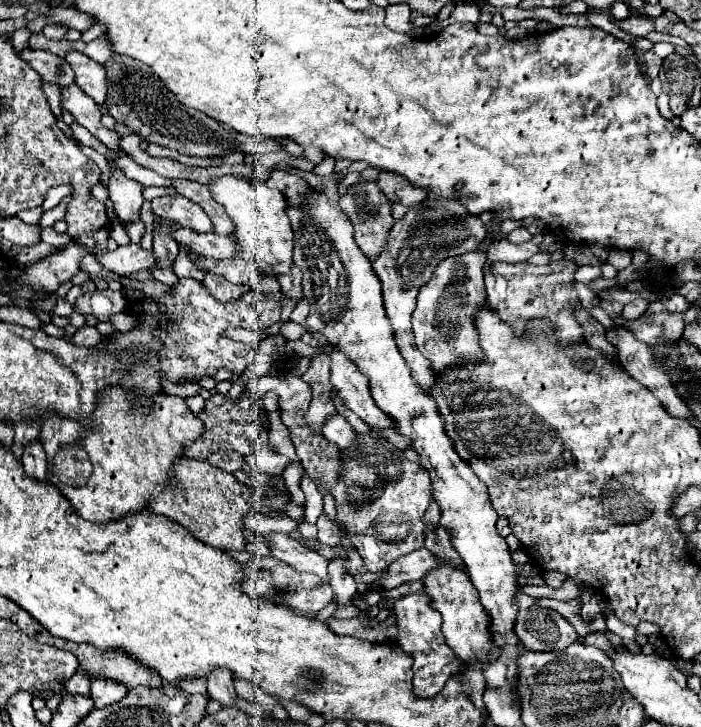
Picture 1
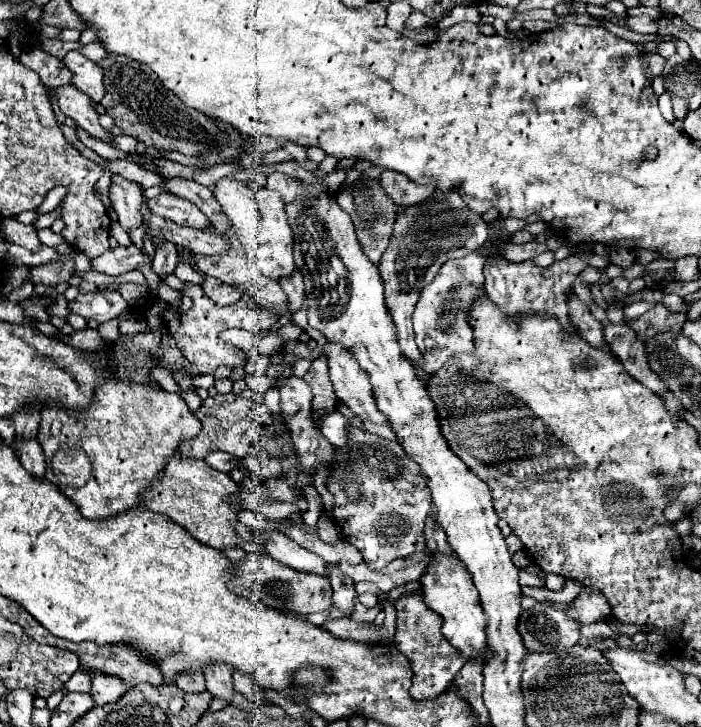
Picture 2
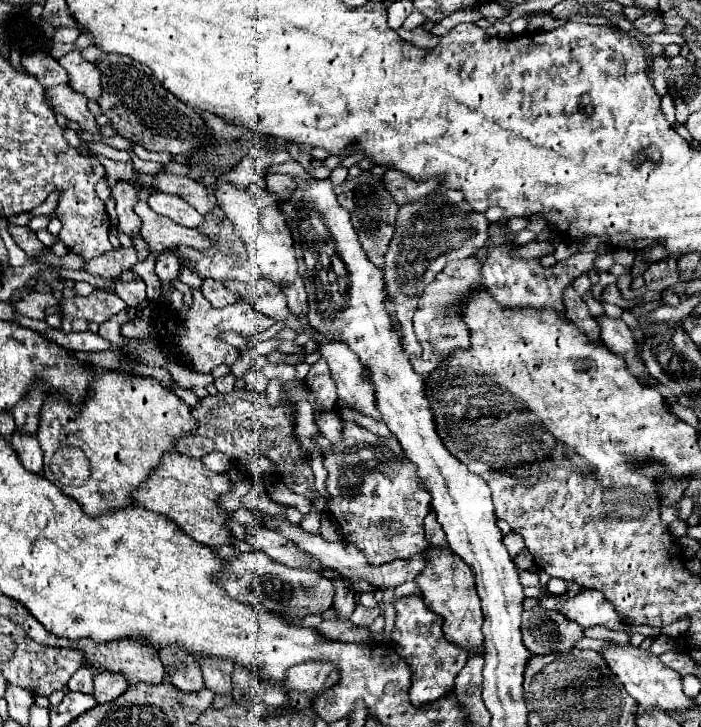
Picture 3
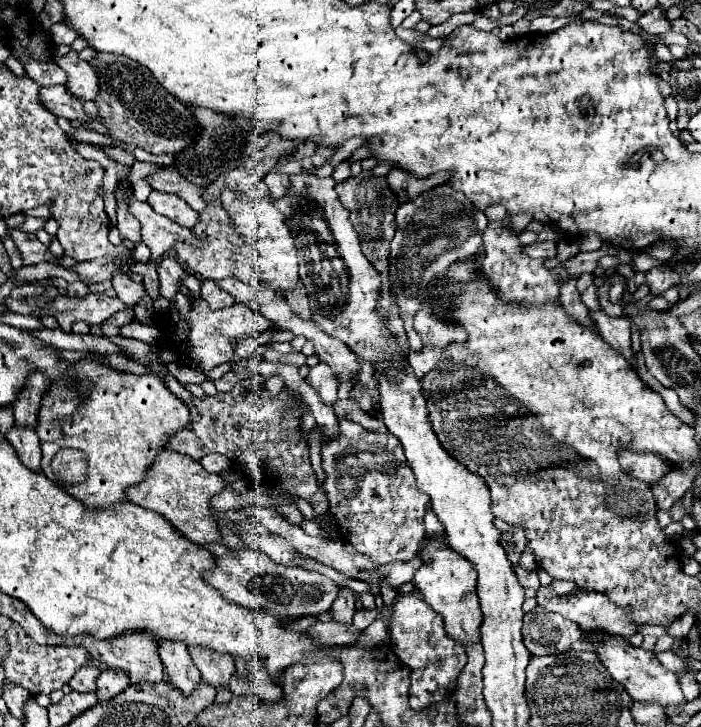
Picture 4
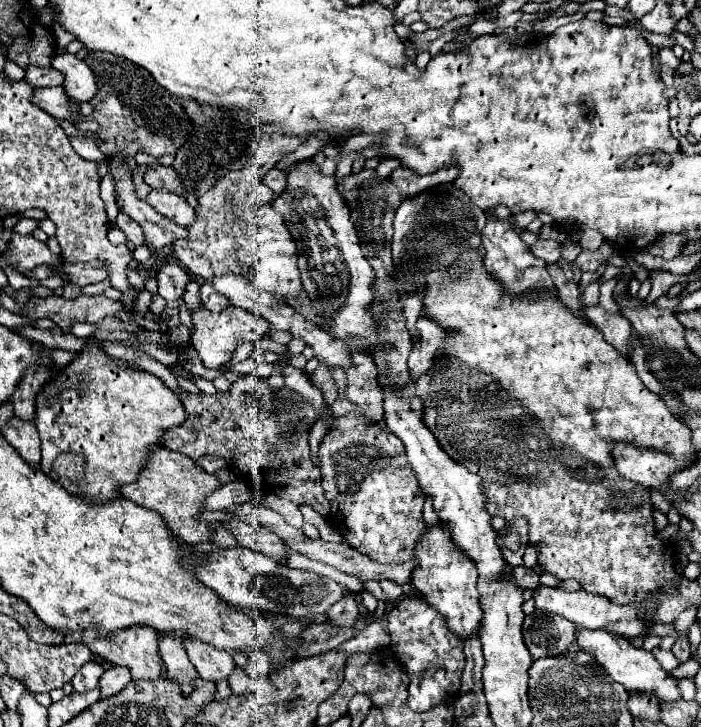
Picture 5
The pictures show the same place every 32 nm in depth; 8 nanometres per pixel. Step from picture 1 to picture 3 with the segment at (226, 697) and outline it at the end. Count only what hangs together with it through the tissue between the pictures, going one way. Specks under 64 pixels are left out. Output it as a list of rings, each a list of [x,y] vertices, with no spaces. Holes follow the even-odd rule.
[[[210,658],[210,660],[202,660],[200,668],[208,690],[212,690],[216,696],[232,694],[232,670],[234,670],[232,662]]]

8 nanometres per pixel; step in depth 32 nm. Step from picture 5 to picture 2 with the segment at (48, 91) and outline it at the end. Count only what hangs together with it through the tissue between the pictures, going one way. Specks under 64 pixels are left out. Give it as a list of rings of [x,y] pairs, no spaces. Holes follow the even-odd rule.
[[[68,84],[68,86],[56,88],[56,94],[58,94],[58,106],[66,116],[74,118],[74,122],[80,128],[88,130],[92,136],[96,136],[102,142],[112,146],[114,134],[106,132],[106,128],[102,128],[98,124],[98,112],[92,106],[92,100],[88,100],[88,96],[84,96],[84,92],[80,92],[78,88],[72,88],[72,84]]]

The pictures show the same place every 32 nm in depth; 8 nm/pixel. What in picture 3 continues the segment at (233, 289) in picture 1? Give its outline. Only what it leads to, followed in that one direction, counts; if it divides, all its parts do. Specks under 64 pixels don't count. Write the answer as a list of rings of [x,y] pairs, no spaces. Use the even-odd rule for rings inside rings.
[[[212,278],[204,280],[200,290],[202,290],[202,294],[212,302],[214,308],[224,308],[224,306],[228,306],[228,304],[234,304],[234,302],[240,298],[238,294],[230,292],[222,282],[216,282],[216,280],[212,280]]]

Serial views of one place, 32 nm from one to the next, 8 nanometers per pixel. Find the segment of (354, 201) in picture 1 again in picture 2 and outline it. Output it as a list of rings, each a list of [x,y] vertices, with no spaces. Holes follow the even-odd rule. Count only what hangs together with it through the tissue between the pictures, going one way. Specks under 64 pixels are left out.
[[[362,176],[362,180],[358,180],[354,184],[344,186],[344,190],[338,192],[338,200],[336,202],[340,204],[340,208],[344,212],[350,214],[352,224],[356,228],[358,242],[360,242],[364,254],[370,258],[370,262],[376,264],[380,260],[382,252],[388,246],[390,234],[392,234],[392,226],[394,226],[394,220],[396,220],[396,204],[392,200],[388,200],[388,196],[380,188],[378,180],[370,180],[366,176]]]

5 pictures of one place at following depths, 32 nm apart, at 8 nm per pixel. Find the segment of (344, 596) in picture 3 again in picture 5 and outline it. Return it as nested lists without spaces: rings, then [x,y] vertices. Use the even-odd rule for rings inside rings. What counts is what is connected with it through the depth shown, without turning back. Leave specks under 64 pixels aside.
[[[348,594],[344,598],[340,598],[330,610],[328,610],[328,620],[332,624],[338,624],[338,626],[352,626],[356,616],[358,616],[358,604],[356,604],[356,598],[354,594]]]

